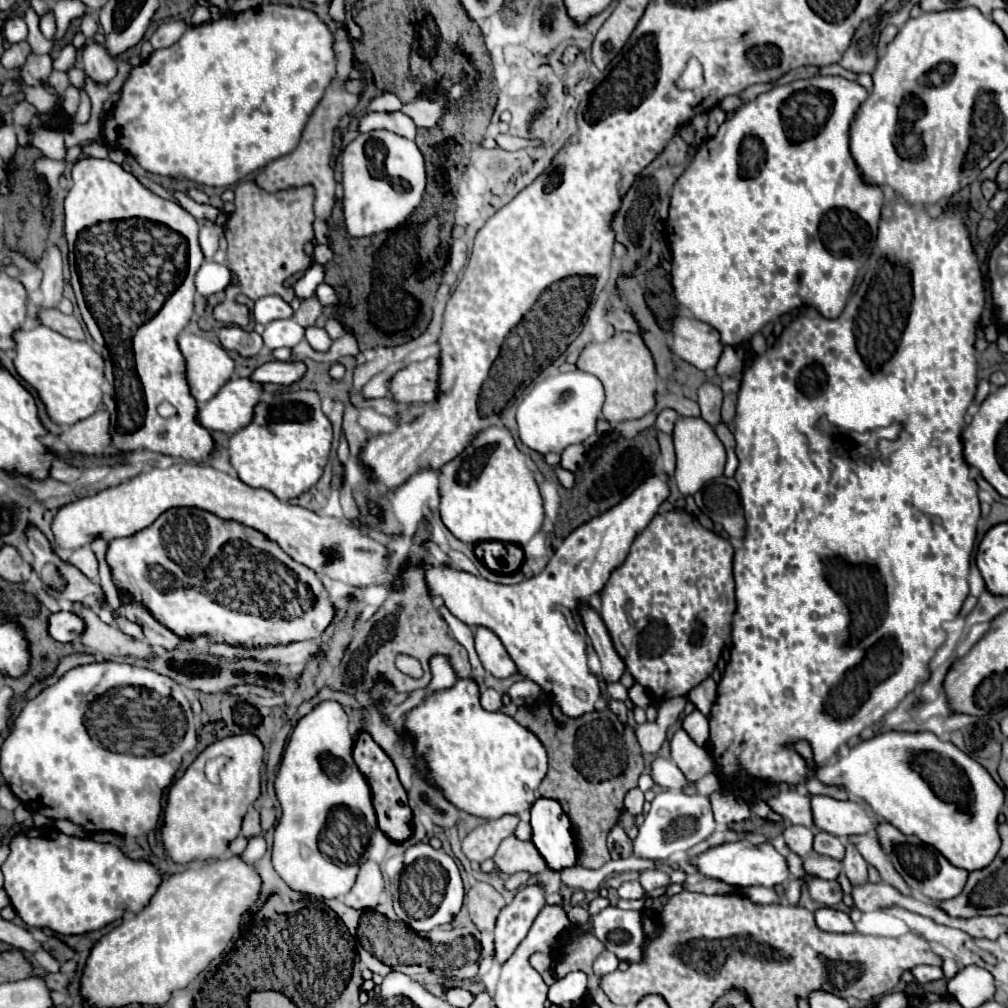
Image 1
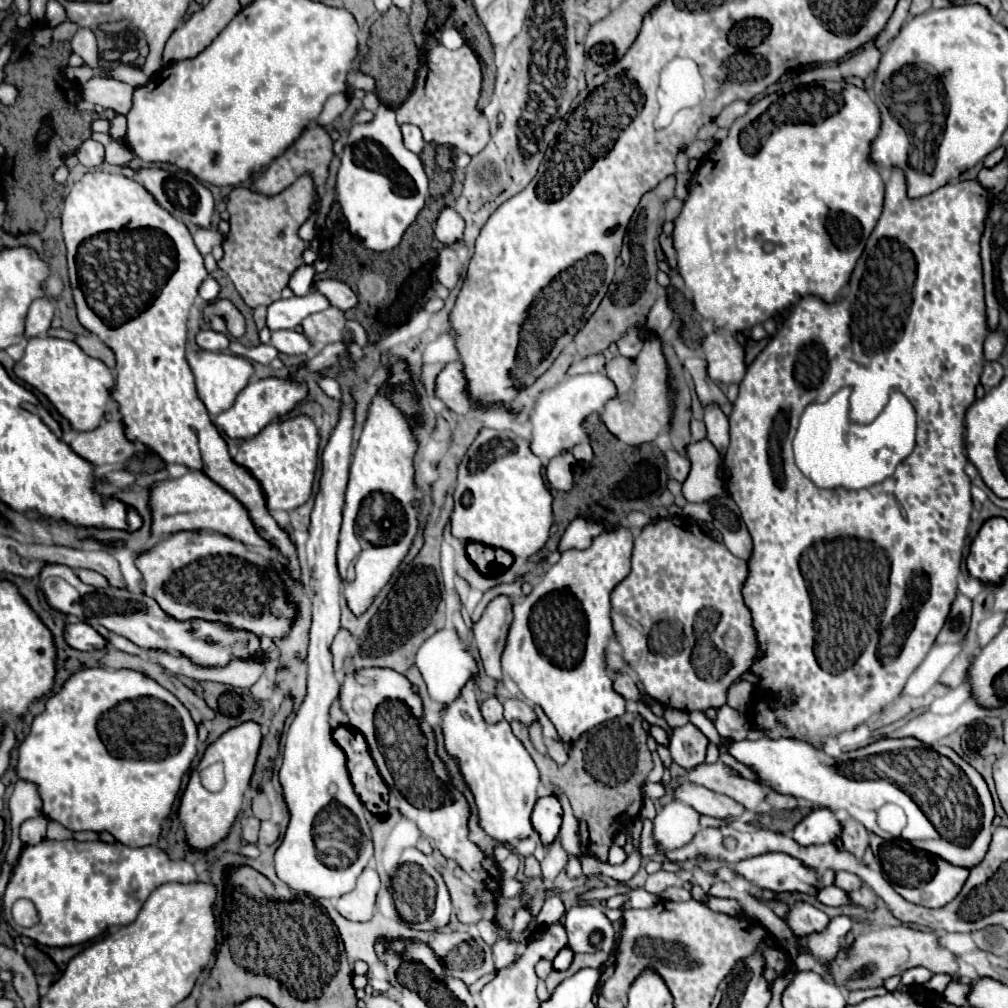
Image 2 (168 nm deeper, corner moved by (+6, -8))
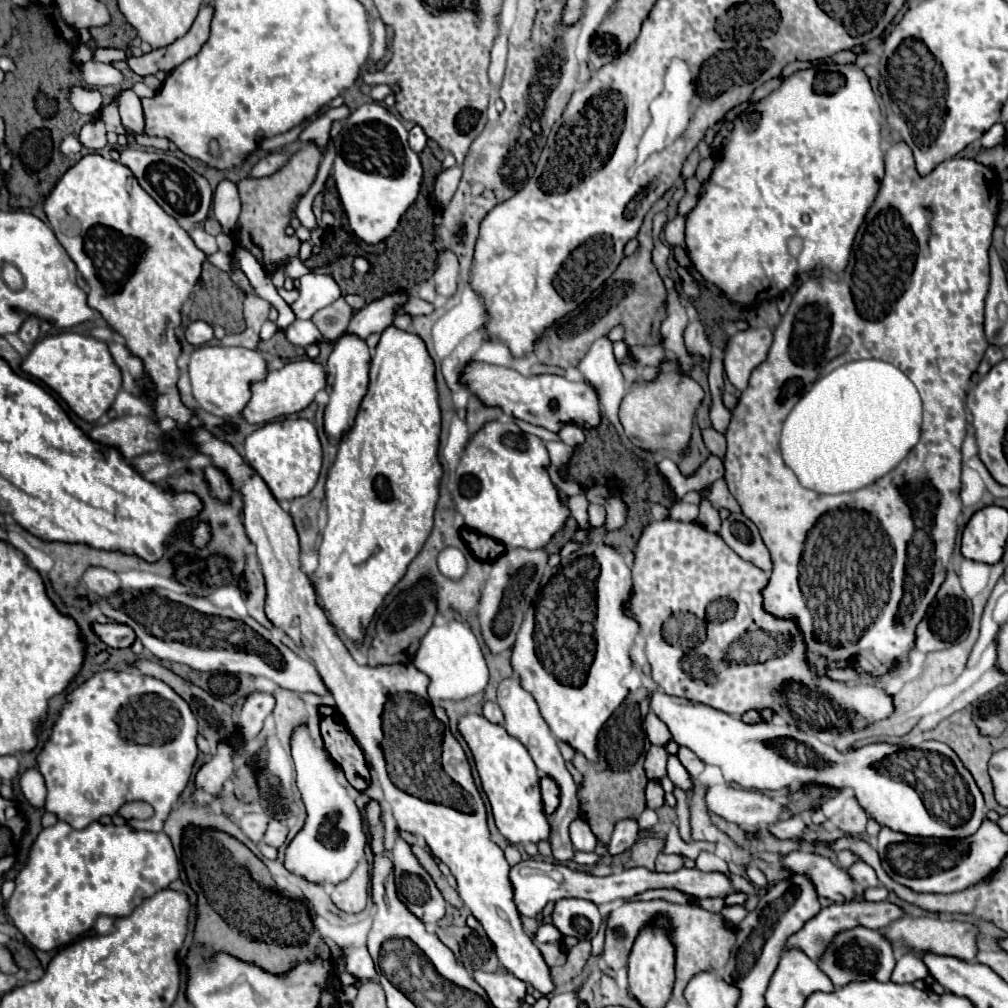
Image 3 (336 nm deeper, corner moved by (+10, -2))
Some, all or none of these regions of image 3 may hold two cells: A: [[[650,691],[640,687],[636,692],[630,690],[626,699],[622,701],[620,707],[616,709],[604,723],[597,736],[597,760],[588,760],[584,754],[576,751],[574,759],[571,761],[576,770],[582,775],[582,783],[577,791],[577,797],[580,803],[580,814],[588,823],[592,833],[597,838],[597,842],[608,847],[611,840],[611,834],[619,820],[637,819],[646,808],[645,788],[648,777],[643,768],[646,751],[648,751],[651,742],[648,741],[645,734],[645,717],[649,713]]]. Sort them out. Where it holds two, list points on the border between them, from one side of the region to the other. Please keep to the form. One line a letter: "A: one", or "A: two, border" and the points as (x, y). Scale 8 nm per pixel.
A: one

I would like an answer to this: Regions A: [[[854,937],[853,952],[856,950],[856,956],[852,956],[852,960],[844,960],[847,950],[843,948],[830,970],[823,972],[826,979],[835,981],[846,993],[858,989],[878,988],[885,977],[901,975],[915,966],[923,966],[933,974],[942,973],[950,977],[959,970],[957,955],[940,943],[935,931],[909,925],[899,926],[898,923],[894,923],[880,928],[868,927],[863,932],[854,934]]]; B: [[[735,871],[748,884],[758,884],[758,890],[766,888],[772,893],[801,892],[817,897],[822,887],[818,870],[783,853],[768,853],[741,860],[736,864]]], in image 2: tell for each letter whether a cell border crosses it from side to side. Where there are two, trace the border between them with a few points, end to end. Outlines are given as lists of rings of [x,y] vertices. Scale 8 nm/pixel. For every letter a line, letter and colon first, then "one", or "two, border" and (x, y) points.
A: one
B: one

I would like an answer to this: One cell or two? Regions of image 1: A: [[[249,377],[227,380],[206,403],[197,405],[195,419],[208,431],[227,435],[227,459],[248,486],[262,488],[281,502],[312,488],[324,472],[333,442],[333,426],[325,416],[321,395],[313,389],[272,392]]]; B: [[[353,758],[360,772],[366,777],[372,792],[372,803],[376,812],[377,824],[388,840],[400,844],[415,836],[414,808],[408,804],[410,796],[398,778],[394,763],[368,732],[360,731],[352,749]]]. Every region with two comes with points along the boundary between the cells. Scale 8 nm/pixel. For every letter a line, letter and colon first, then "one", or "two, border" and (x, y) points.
A: two, border (261, 387), (258, 400), (252, 409), (251, 420), (228, 436)
B: one

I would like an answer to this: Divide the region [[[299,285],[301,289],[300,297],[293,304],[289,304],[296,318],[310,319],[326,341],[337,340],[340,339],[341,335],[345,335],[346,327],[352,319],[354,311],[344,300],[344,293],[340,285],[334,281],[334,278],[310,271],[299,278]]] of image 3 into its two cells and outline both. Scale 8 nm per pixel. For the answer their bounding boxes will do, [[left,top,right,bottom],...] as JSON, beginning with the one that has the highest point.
[[289,271,344,319],[309,297,353,341]]

